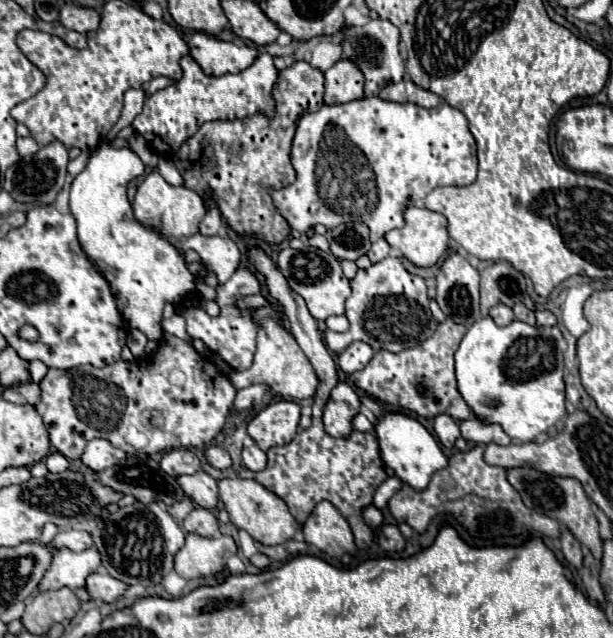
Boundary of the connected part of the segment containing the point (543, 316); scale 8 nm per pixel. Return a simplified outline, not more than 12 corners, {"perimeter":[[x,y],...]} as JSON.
{"perimeter":[[537,309],[537,325],[557,325],[557,317],[549,309]]}

